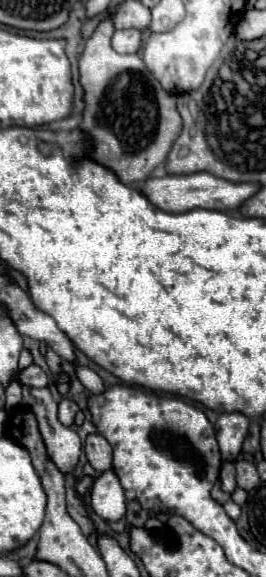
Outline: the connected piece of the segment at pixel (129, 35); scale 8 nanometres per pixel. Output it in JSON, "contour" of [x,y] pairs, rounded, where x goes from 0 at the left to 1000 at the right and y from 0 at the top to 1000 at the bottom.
{"contour":[[[440,52],[417,69],[432,90],[447,94],[508,94],[530,83],[530,55],[523,52]]]}

